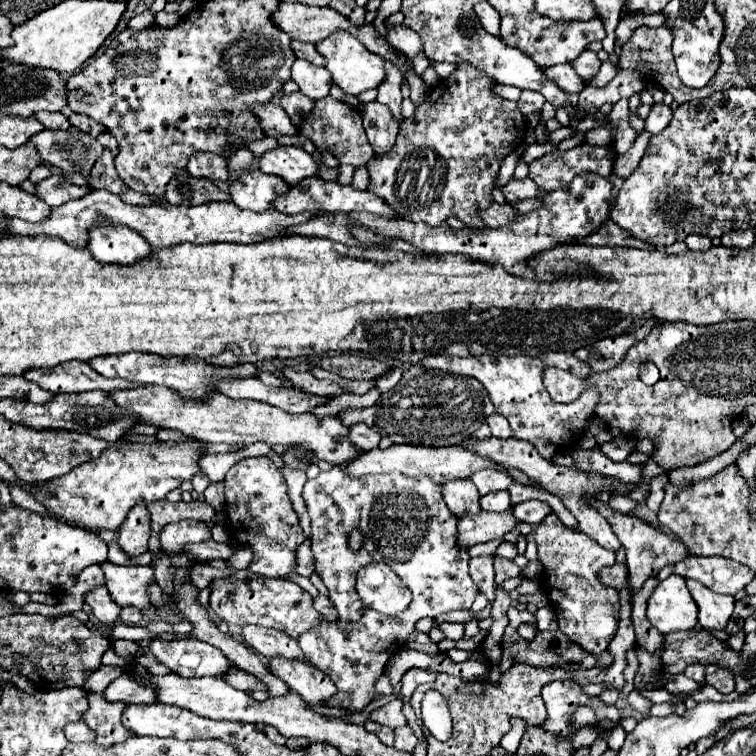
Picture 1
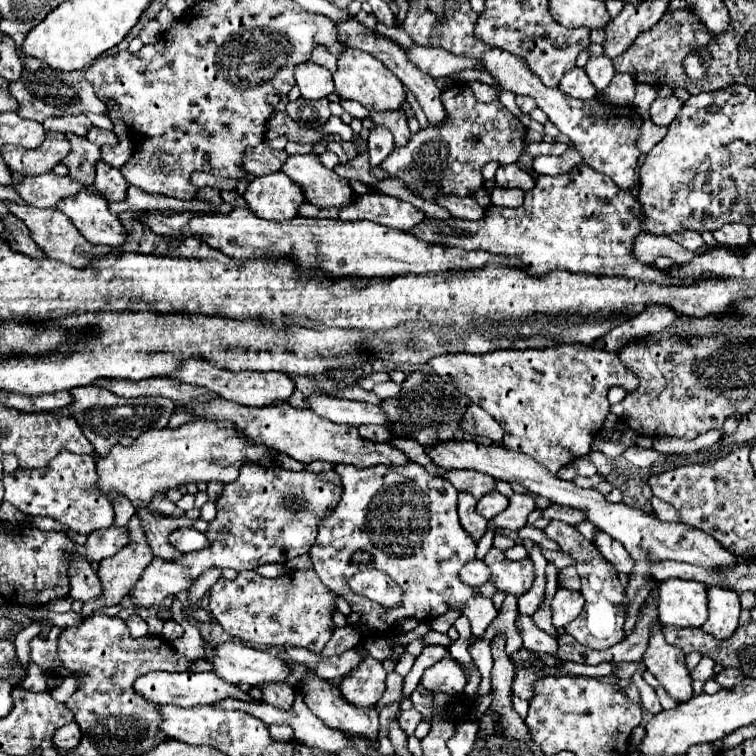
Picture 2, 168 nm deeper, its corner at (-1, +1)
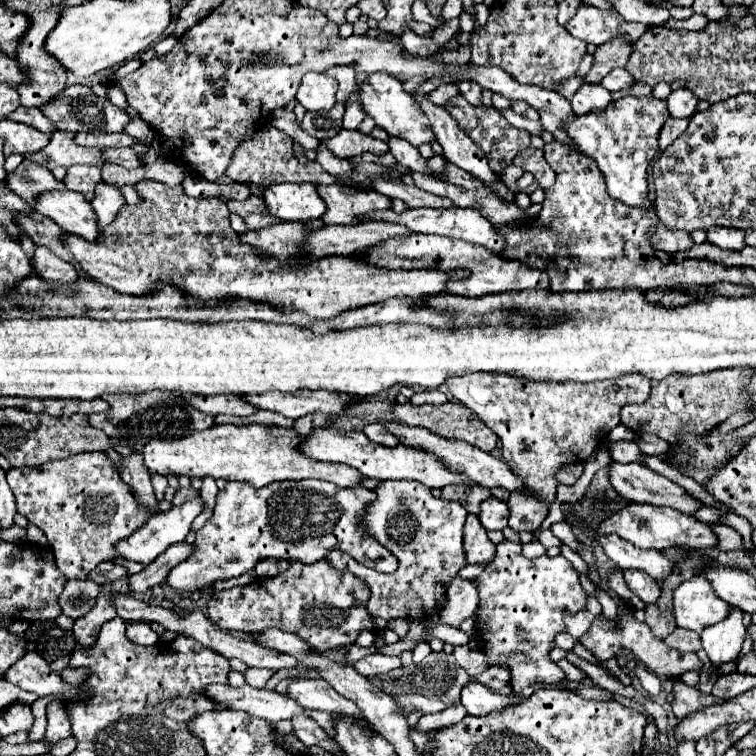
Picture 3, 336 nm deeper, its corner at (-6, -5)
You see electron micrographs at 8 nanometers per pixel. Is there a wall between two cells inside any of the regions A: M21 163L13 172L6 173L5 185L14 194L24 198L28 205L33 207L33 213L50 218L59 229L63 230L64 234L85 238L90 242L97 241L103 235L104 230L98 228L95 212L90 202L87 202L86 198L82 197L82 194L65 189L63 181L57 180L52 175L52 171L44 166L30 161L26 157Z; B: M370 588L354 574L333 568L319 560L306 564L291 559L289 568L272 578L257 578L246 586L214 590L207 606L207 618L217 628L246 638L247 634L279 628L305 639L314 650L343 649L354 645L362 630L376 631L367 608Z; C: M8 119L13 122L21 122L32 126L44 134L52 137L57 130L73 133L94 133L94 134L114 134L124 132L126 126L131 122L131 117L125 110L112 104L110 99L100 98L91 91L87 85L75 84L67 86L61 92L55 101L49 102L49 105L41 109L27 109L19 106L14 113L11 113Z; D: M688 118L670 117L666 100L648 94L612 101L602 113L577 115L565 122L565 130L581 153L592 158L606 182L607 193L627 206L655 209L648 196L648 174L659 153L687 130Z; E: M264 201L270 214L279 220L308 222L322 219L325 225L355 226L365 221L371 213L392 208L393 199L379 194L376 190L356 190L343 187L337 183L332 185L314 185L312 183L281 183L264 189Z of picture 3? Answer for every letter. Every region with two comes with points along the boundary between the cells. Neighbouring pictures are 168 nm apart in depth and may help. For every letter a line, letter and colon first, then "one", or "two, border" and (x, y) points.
A: two, border (65, 189), (42, 191), (34, 199), (33, 206)
B: one
C: two, border (41, 109), (48, 119), (57, 129)
D: two, border (669, 116), (658, 134), (658, 149), (660, 151)
E: two, border (317, 185), (318, 195), (326, 206), (321, 218)

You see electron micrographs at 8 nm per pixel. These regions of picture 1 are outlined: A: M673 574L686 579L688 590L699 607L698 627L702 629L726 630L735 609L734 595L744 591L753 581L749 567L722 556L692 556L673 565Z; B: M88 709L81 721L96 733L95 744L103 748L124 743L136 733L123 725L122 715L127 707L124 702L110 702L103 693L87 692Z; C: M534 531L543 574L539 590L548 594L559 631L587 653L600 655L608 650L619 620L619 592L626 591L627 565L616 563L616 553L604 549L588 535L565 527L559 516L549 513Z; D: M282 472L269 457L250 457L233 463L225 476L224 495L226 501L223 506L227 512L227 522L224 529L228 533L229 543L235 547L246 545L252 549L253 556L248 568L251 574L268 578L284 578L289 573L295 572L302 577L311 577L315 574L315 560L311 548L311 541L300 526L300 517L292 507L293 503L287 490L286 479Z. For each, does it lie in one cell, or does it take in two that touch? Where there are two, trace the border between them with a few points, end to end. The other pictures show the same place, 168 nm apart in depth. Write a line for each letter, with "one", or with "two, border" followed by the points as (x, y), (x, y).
A: two, border (686, 579), (695, 579), (714, 592), (733, 595)
B: one
C: two, border (615, 563), (605, 566), (598, 573), (598, 579), (603, 584), (612, 586), (618, 592)
D: two, border (306, 539), (296, 550), (295, 571)

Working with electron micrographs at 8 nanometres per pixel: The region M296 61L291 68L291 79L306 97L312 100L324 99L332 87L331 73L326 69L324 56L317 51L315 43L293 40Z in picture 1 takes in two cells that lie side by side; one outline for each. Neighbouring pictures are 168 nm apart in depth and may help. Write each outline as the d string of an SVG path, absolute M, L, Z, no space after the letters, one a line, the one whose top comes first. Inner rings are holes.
M293 40L291 46L296 58L309 61L312 65L317 65L317 67L325 67L325 58L317 51L315 43Z
M297 58L291 68L291 79L306 97L324 99L332 87L332 76L325 67L317 67L309 61Z

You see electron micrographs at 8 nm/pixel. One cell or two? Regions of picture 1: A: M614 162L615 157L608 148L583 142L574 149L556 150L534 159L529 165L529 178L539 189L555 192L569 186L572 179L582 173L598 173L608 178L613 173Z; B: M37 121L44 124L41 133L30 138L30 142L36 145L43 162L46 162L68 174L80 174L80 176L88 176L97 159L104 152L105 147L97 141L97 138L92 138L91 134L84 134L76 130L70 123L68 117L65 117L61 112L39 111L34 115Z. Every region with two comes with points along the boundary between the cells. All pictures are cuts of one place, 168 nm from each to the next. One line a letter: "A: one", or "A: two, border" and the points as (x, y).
A: one
B: two, border (45, 128), (59, 129), (72, 128)

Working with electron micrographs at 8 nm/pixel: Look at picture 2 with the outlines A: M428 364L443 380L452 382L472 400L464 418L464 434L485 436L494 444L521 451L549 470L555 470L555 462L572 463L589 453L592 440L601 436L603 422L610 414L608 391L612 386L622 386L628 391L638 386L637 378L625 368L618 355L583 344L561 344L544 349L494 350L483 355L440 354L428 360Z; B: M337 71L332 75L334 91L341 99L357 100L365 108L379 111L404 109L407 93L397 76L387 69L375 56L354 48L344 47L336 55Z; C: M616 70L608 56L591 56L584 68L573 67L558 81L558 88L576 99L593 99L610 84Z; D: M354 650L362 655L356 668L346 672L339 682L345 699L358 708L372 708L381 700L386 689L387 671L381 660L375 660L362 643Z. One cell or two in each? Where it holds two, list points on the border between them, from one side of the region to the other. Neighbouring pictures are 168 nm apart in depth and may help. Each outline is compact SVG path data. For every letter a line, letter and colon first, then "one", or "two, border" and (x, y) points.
A: two, border (472, 403), (475, 402), (485, 409), (503, 428), (501, 443)
B: one
C: two, border (584, 68), (585, 75), (598, 92)
D: one

